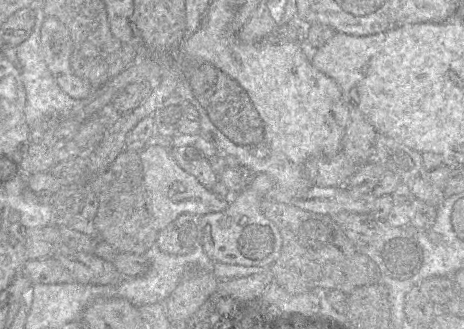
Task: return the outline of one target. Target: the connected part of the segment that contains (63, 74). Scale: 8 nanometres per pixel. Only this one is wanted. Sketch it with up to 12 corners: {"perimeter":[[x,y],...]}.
{"perimeter":[[47,16],[40,28],[44,61],[63,92],[76,100],[96,90],[70,66],[68,28]]}

